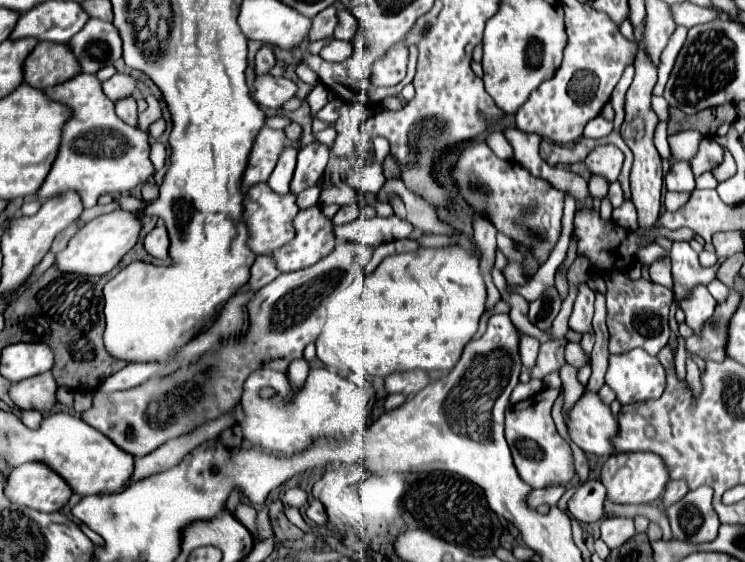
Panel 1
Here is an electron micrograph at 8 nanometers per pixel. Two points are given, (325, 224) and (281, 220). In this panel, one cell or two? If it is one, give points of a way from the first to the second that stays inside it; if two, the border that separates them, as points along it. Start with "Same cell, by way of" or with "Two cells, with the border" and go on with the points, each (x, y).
Two cells, with the border (270, 255), (274, 252), (274, 249), (278, 249), (279, 246), (285, 245), (291, 238), (294, 238), (293, 220), (299, 213), (299, 210)

